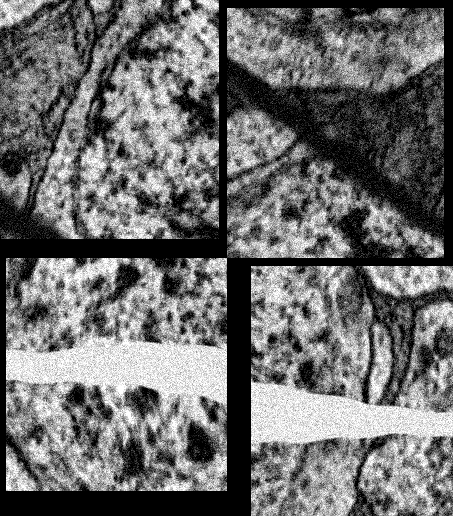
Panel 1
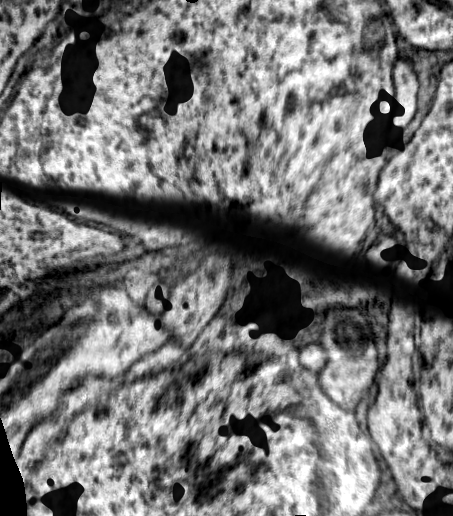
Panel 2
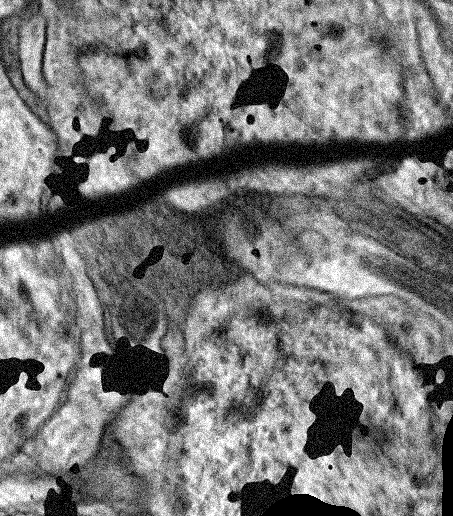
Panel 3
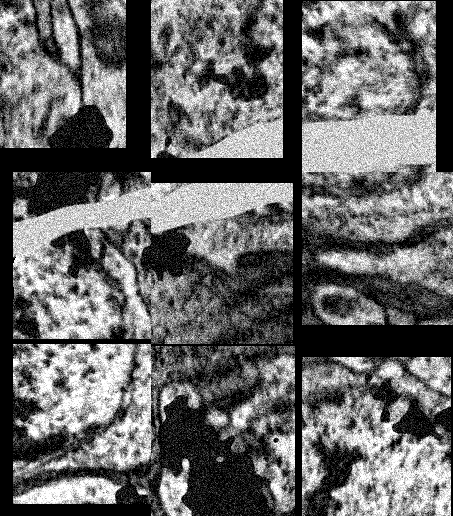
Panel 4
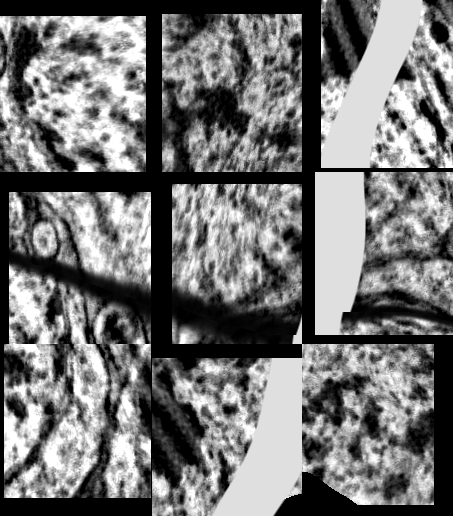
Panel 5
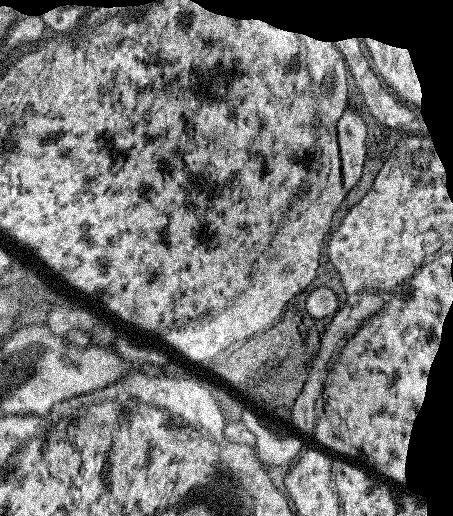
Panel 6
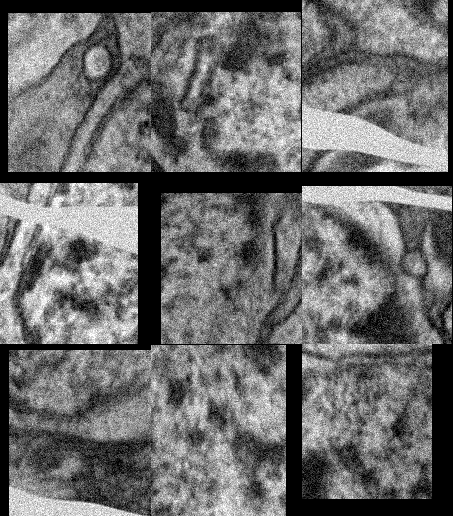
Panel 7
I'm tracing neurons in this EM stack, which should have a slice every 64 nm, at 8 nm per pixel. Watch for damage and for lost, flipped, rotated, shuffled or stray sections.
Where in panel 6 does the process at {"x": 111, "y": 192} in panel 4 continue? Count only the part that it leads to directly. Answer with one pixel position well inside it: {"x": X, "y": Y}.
{"x": 322, "y": 303}

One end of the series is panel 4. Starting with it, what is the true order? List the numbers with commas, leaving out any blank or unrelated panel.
4, 1, 2, 3, 6, 7, 5

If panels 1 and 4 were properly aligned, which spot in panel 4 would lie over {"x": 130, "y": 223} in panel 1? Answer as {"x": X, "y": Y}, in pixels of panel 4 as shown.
{"x": 74, "y": 408}

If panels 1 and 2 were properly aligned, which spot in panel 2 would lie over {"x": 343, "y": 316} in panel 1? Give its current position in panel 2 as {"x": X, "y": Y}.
{"x": 365, "y": 64}

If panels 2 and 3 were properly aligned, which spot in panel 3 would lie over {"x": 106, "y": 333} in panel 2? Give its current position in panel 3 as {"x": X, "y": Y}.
{"x": 369, "y": 273}

